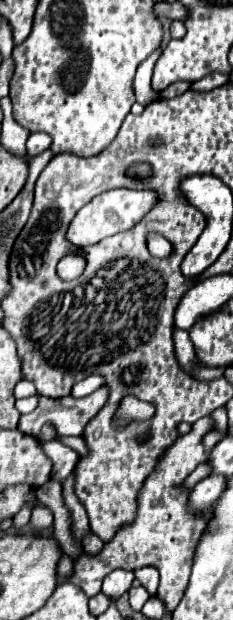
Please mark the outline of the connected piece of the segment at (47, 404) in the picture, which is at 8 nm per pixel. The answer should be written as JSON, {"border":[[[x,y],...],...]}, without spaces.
{"border":[[[106,386],[84,398],[68,396],[68,398],[50,400],[40,396],[40,406],[30,414],[20,416],[18,428],[28,436],[38,436],[40,428],[50,420],[54,422],[57,435],[82,436],[88,420],[92,420],[92,416],[100,412],[106,400],[108,400]]]}

